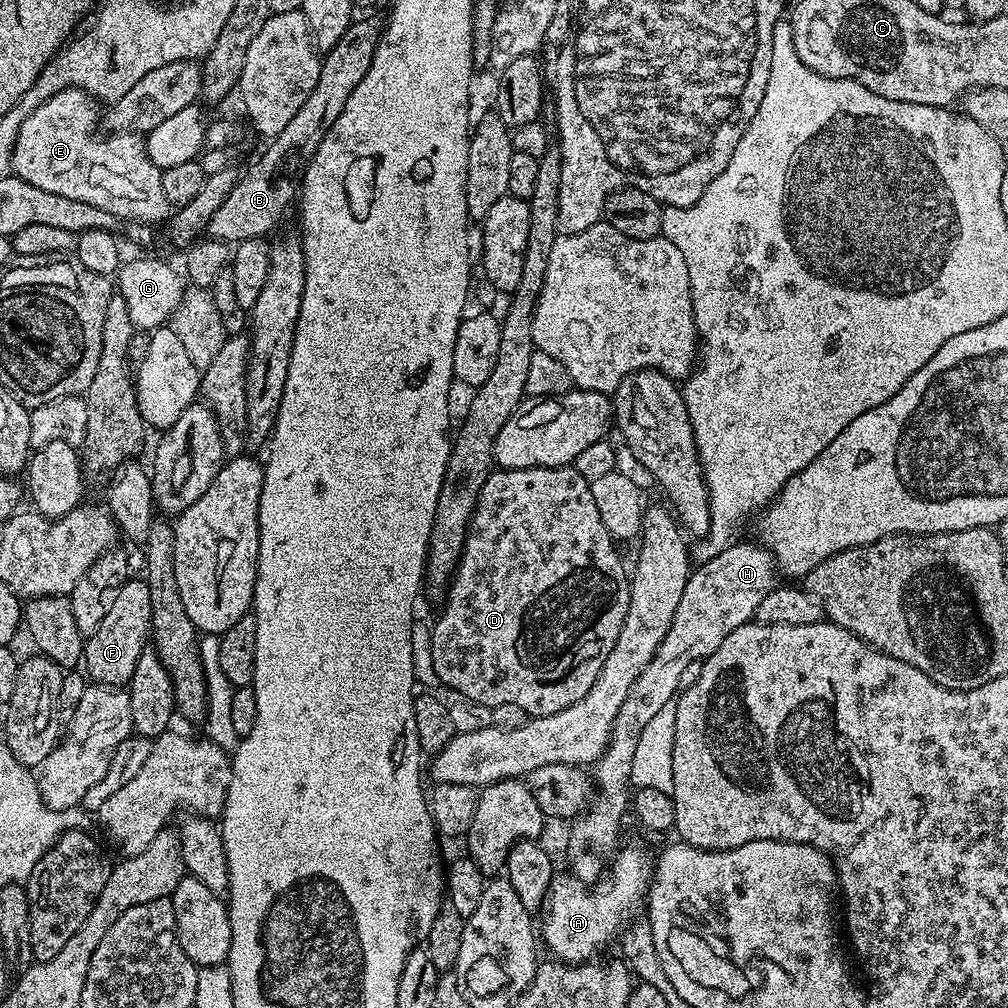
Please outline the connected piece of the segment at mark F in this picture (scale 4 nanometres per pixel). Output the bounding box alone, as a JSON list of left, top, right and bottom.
[82,578,151,685]

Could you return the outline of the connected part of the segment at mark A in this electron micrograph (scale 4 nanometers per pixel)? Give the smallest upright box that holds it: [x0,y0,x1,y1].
[542,848,654,965]

